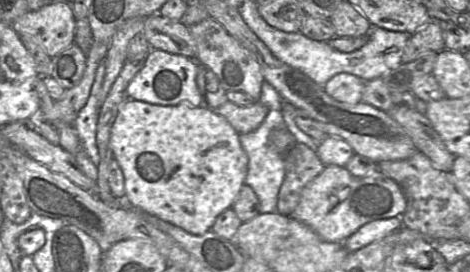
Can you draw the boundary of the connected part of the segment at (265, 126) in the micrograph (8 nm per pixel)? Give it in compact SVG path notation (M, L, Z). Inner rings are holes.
M264 80L258 102L269 109L268 114L257 129L240 134L240 141L249 158L245 183L250 185L257 194L260 213L271 213L277 211L278 194L285 178L284 156L273 148L270 141L272 130L286 128L282 116L283 100L273 86Z

